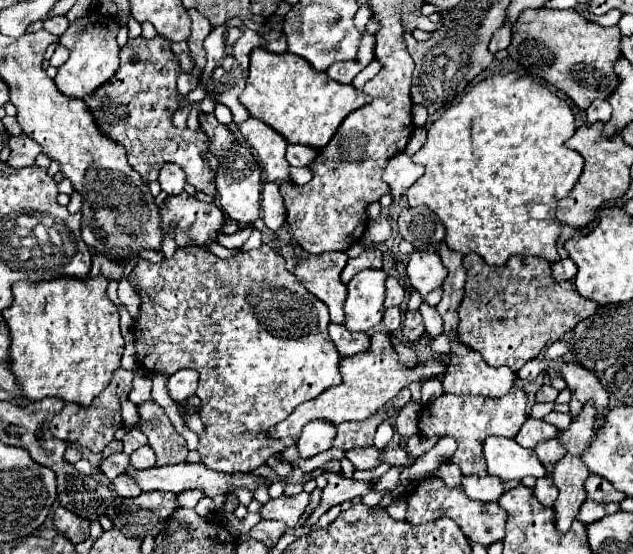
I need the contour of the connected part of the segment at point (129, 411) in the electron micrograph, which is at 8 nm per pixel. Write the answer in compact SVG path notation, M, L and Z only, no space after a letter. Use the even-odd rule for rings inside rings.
M123 397L123 401L121 401L121 415L123 415L125 425L137 425L139 423L137 407L127 397Z

